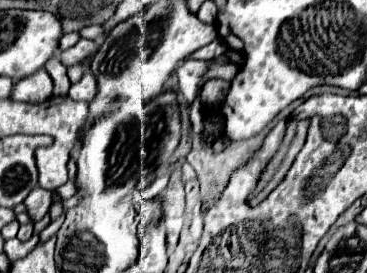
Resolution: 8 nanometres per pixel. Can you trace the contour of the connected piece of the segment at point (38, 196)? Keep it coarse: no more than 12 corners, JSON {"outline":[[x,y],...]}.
{"outline":[[31,190],[25,198],[31,216],[43,216],[51,192]]}

